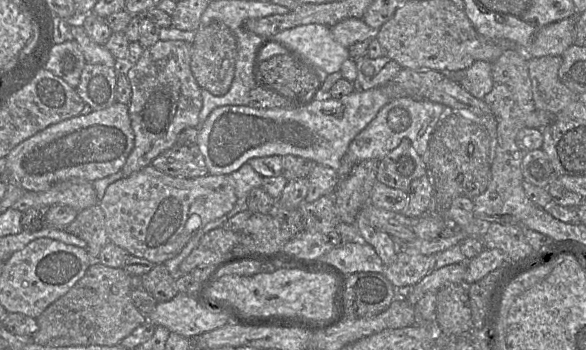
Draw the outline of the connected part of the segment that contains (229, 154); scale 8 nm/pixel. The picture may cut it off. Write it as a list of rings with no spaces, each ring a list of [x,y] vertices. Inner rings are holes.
[[[385,84],[341,98],[318,97],[300,107],[258,109],[248,105],[215,108],[199,127],[197,145],[212,175],[230,175],[252,158],[294,155],[336,171],[351,141],[375,118],[379,110],[398,97],[407,96],[398,84]]]

